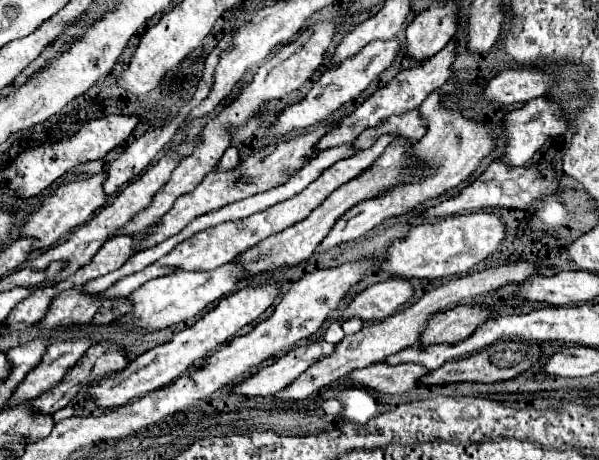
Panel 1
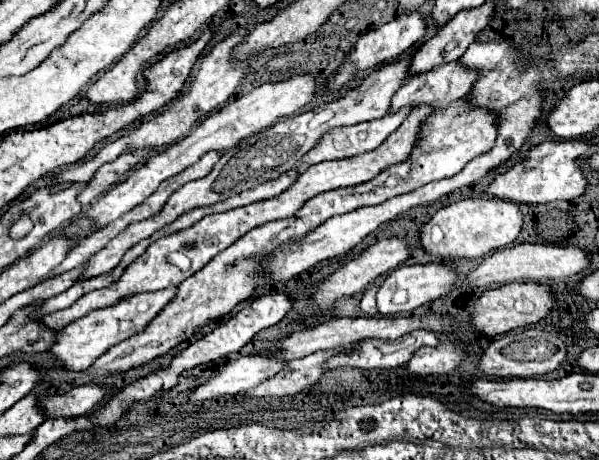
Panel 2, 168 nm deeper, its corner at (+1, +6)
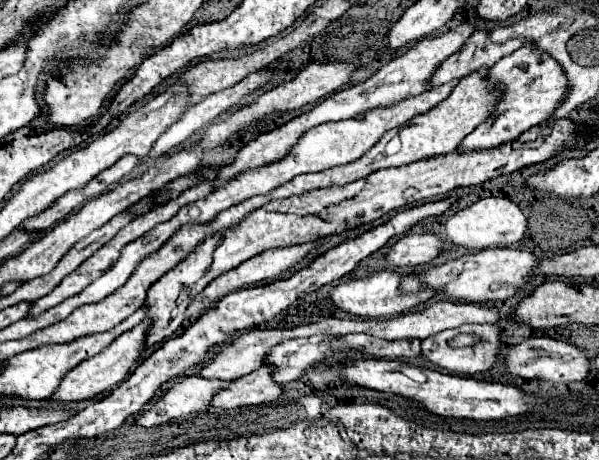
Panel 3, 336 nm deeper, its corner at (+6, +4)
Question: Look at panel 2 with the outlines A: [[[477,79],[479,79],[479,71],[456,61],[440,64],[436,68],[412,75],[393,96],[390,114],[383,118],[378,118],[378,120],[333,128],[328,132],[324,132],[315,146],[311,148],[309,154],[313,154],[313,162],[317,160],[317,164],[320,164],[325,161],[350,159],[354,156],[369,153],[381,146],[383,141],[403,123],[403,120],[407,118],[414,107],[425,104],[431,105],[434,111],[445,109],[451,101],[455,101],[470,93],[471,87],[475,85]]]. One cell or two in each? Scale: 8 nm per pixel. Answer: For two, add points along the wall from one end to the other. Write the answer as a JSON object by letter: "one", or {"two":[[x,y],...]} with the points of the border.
{"A":{"two":[[414,106],[412,104],[406,105],[390,113]]}}

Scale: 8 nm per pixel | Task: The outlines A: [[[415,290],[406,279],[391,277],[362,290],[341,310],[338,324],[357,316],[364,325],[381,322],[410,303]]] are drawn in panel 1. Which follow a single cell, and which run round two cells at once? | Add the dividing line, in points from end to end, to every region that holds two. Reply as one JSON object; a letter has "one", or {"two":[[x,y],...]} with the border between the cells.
{"A":"one"}

